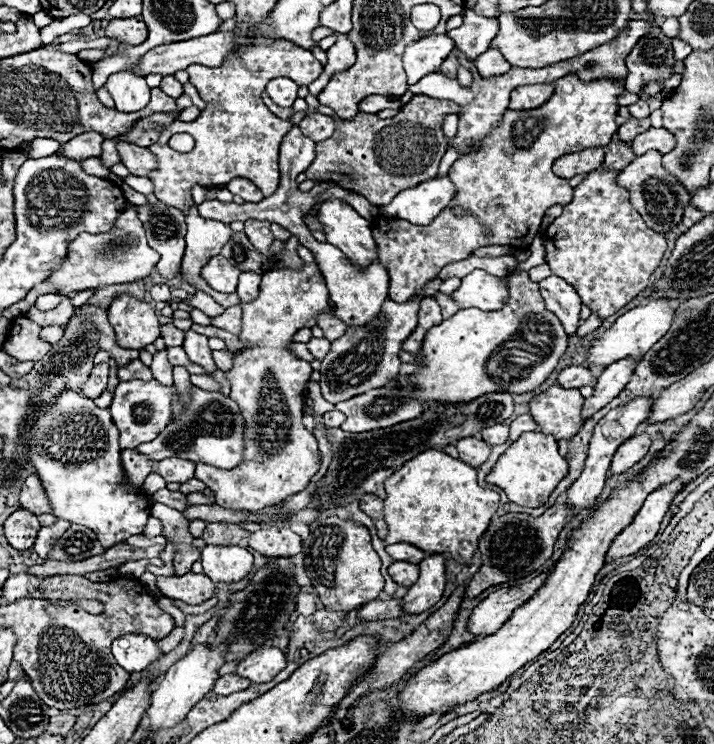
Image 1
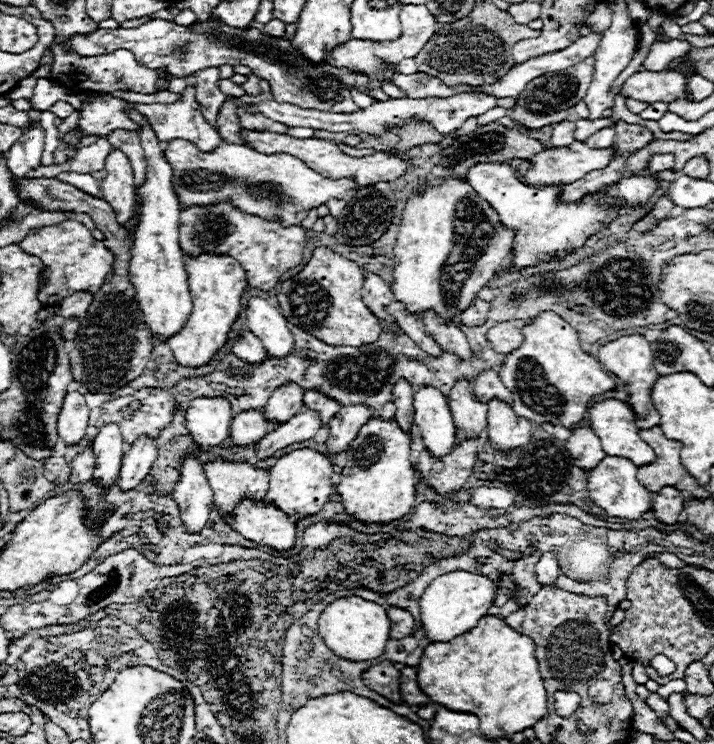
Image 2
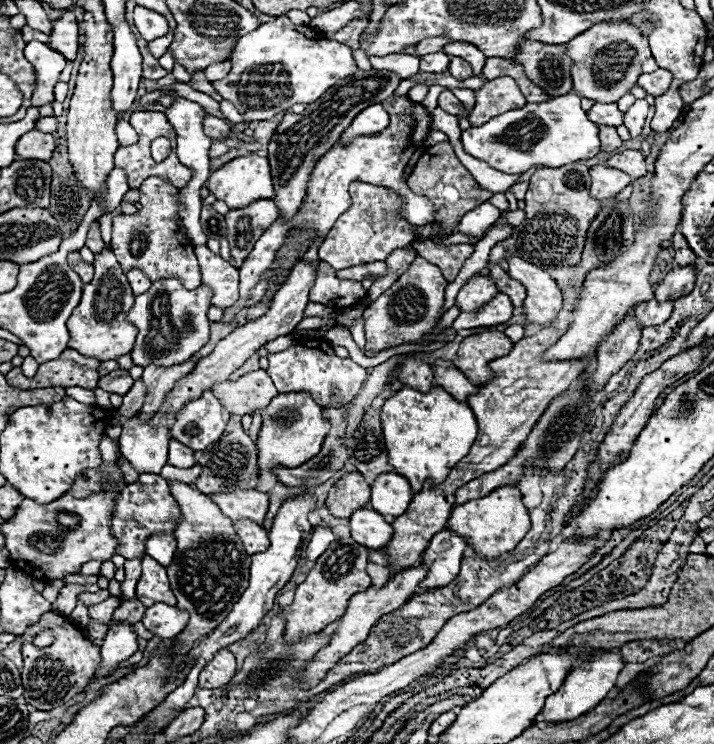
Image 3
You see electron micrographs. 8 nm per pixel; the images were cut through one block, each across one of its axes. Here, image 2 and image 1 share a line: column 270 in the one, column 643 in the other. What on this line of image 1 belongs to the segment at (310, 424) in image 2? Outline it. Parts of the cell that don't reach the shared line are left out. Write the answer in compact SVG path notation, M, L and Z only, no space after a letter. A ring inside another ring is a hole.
M638 432L632 438L628 438L614 454L610 472L612 474L622 474L628 468L632 468L636 462L640 462L644 458L644 454L650 448L650 436L646 432Z

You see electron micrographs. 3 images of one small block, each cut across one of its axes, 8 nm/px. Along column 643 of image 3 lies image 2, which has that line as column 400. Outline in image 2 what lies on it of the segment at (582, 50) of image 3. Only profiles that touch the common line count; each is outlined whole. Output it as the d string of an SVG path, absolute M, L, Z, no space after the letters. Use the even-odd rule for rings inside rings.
M408 4L402 8L400 12L400 36L394 42L366 42L366 40L350 40L346 44L342 44L340 48L336 48L332 52L332 64L336 68L346 68L350 72L360 72L364 76L368 76L372 82L384 84L390 80L390 74L396 74L394 68L388 68L384 64L398 64L404 58L414 58L422 46L432 38L434 30L436 30L436 20L434 16L428 12L426 6L422 4Z

